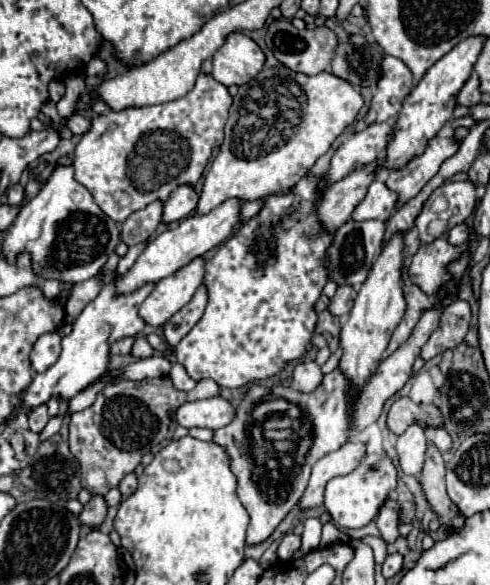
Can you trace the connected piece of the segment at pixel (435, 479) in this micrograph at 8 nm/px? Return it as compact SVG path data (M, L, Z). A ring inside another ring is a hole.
M429 443L427 449L425 467L421 471L421 485L431 509L439 513L441 523L449 525L451 529L461 529L461 525L465 525L465 517L459 513L445 491L445 461L433 443Z

